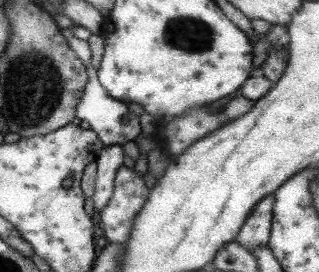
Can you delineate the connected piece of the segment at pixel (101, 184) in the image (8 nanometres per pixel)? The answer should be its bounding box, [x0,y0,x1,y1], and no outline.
[91,145,124,214]

